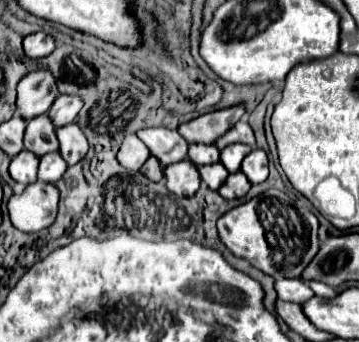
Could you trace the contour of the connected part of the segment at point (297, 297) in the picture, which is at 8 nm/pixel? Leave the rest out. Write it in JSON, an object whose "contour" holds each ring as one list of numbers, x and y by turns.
{"contour":[[279,279,275,281,275,291,281,301,291,301,299,305,303,305,315,295,303,279]]}

